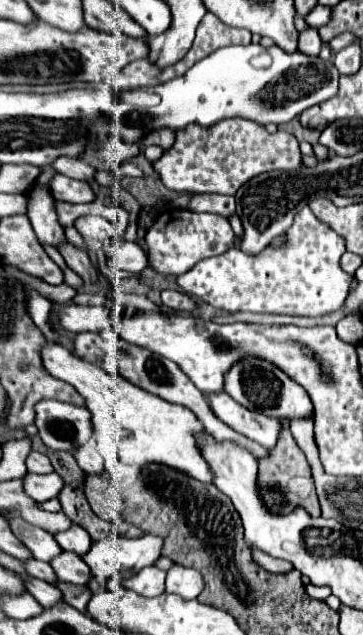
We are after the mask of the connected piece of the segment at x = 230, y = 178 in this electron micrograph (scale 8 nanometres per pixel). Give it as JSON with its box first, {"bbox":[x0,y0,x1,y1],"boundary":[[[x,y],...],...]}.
{"bbox":[154,119,304,195],"boundary":[[[224,119],[208,129],[192,125],[184,131],[176,131],[172,149],[154,163],[154,169],[168,189],[222,195],[234,195],[240,185],[260,173],[274,169],[300,171],[304,167],[298,141],[292,133],[276,131],[270,135],[264,127],[248,119]]]}

